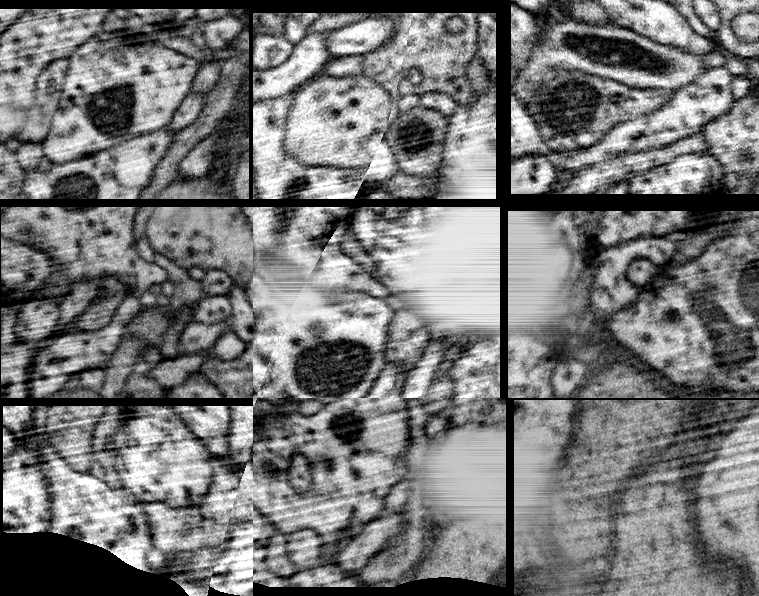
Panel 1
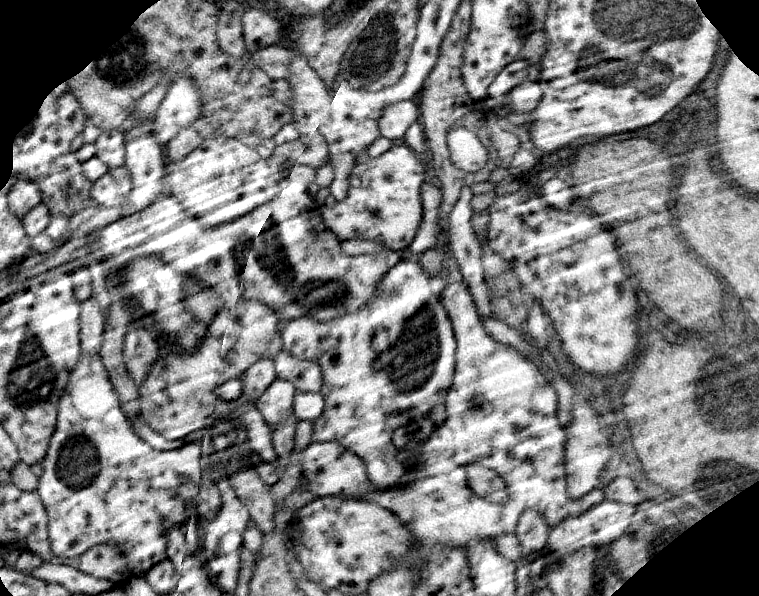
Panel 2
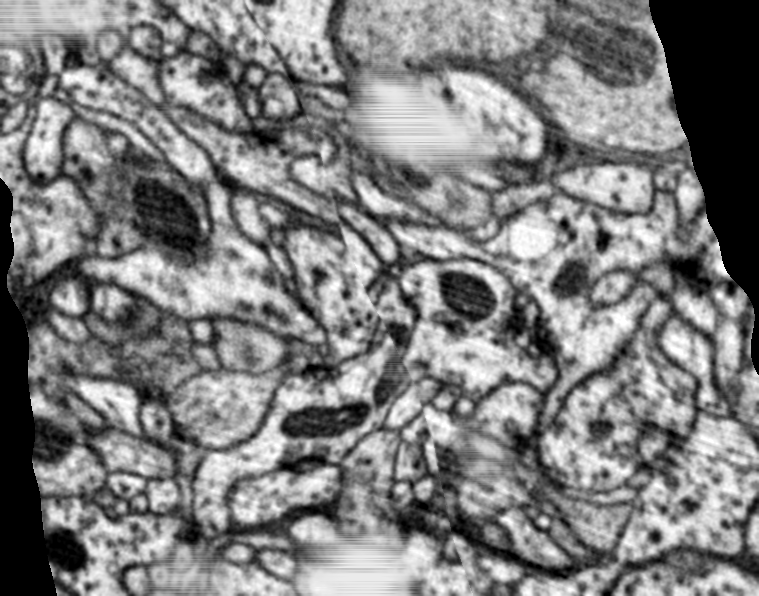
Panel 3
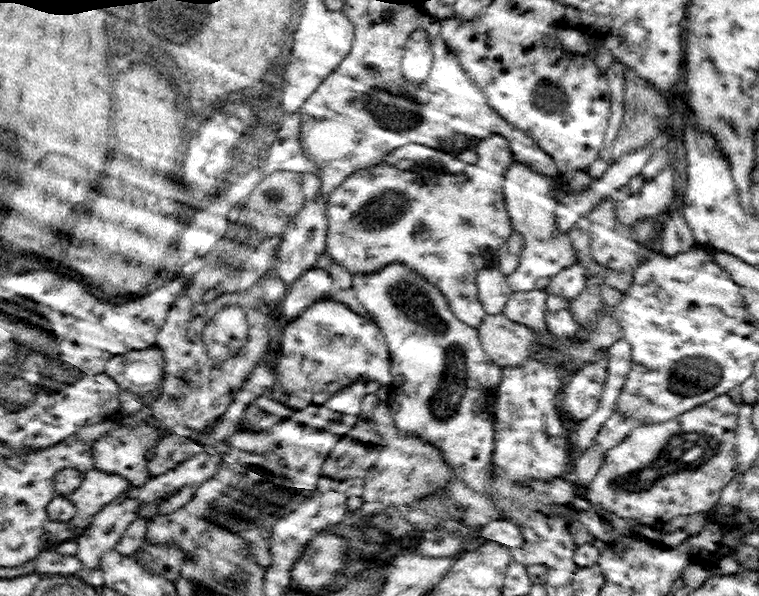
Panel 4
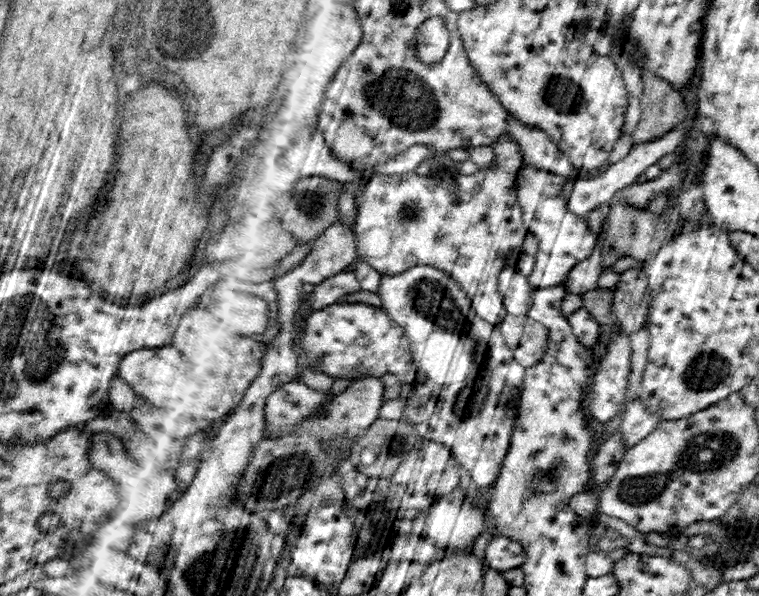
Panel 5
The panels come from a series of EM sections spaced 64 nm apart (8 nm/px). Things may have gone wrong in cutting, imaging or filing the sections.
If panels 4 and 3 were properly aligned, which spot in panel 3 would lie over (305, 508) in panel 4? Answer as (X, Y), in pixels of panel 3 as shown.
(175, 278)

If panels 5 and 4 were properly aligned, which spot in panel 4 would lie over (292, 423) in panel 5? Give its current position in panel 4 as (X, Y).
(270, 434)

